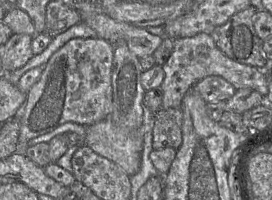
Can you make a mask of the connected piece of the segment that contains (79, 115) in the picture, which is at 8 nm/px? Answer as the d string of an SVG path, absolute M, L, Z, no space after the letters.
M74 38L58 49L45 64L41 76L26 94L26 102L21 108L20 132L18 136L17 152L25 154L28 141L46 134L67 123L75 122L90 126L105 119L109 119L112 111L112 66L114 45L101 38Z

